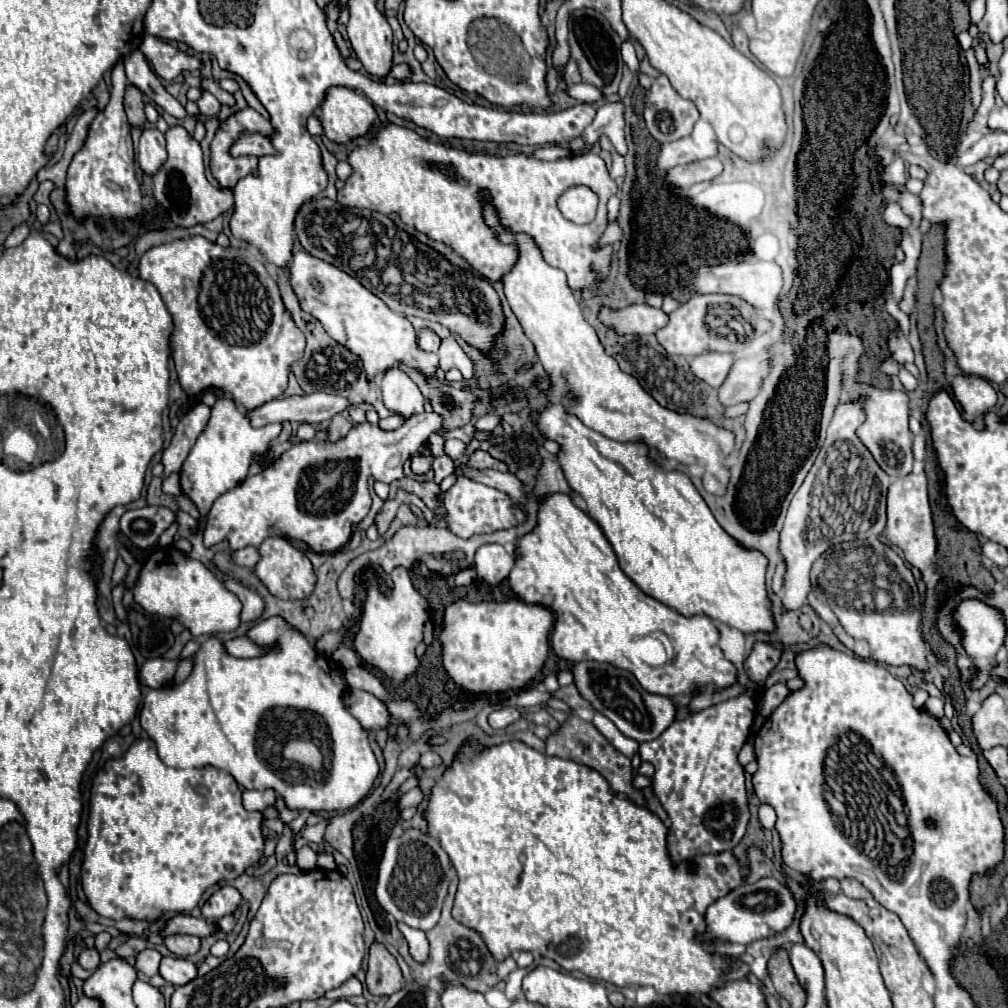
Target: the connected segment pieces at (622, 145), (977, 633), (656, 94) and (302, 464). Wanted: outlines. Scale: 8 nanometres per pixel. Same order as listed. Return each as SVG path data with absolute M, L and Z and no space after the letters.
M615 101L615 103L605 103L597 109L597 117L595 121L583 131L583 139L585 139L585 147L591 147L595 141L599 141L601 135L607 135L609 141L613 143L613 147L617 149L617 153L625 155L627 153L627 143L625 143L625 105L623 101Z
M963 601L957 611L957 625L963 627L963 645L971 657L989 657L995 663L997 651L1003 647L1005 625L1003 615L979 601Z
M659 75L647 93L643 117L653 139L659 143L671 143L693 131L699 111L671 87L665 75Z
M429 411L409 417L395 431L361 423L339 443L301 441L291 445L271 467L247 477L213 503L205 517L205 545L211 547L227 539L231 549L237 551L247 545L257 547L271 535L285 535L307 543L317 553L341 549L349 541L353 527L357 527L369 511L367 477L385 483L403 479L405 461L411 459L441 425L443 417Z

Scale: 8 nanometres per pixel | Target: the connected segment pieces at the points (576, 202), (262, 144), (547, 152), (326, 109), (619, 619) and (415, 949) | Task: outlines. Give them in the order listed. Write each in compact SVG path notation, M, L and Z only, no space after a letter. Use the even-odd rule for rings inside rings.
M571 187L561 195L559 209L573 223L591 223L597 211L597 195L589 187Z
M243 131L241 137L231 145L229 151L231 151L233 157L243 157L243 155L255 155L255 157L277 155L277 151L271 145L269 137L265 137L261 133L251 133L251 131Z
M548 145L536 150L533 156L537 159L559 159L571 155L571 151L563 149L558 145Z
M331 87L321 105L321 121L325 135L341 145L349 145L357 137L365 137L379 119L369 99L347 87Z
M555 493L543 501L539 509L539 525L535 527L531 535L525 535L523 539L519 539L519 547L523 551L523 557L515 561L515 567L509 573L509 583L513 591L519 595L519 599L531 605L543 605L555 615L549 643L555 655L559 655L561 659L573 661L573 663L587 661L587 659L611 663L615 667L621 667L633 673L645 691L663 695L663 697L689 695L695 689L701 693L707 687L713 687L713 691L721 691L735 685L737 667L723 655L719 647L719 631L713 625L713 621L707 615L681 617L671 607L639 591L639 587L621 571L615 551L611 551L611 545L607 543L599 525L591 517L587 517L579 507L575 507L569 495ZM653 631L663 631L675 645L673 661L661 669L637 661L633 653L631 637L635 635L647 637Z
M399 923L399 929L401 929L403 937L405 937L407 943L409 943L409 953L411 953L411 957L413 957L417 963L427 963L427 957L429 957L429 941L427 941L425 931L407 927L405 923Z

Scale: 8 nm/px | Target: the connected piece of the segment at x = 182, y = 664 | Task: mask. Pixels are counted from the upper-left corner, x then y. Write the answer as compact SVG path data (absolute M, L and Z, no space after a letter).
M193 657L181 659L181 661L179 661L179 669L177 669L177 673L175 673L175 683L181 683L183 679L187 679L187 677L191 675L191 671L193 671Z

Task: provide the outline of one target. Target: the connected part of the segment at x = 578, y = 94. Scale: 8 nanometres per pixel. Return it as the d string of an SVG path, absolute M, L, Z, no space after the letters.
M579 83L579 85L573 85L569 89L569 95L583 101L583 103L597 103L599 99L603 99L603 91L599 87L593 87L593 85L587 85L587 83Z

